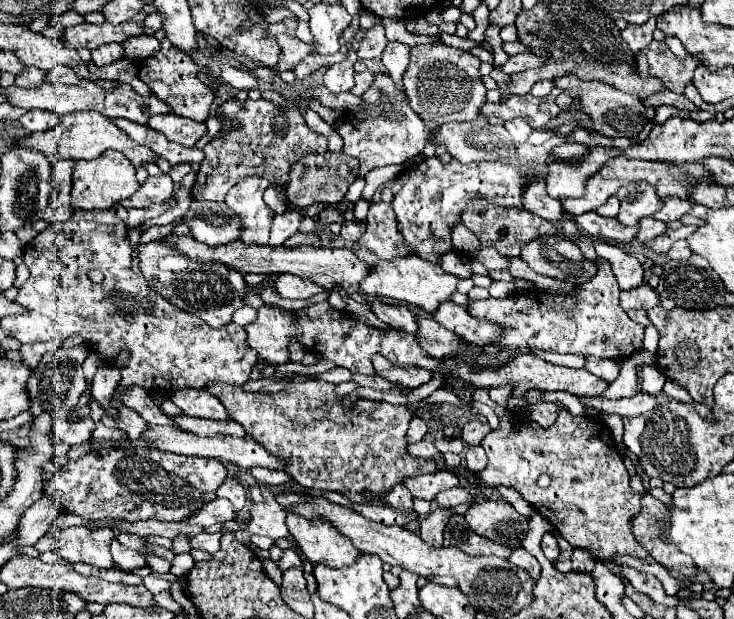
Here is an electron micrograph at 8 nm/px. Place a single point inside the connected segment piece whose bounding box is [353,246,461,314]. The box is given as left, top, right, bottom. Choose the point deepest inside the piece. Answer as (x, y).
(413, 280)

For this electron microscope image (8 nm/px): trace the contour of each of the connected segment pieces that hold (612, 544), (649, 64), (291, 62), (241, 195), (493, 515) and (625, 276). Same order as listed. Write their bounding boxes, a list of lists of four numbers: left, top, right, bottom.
[[479,402,647,560],[633,40,699,94],[275,34,311,72],[225,176,275,244],[465,500,527,548],[593,242,643,290]]

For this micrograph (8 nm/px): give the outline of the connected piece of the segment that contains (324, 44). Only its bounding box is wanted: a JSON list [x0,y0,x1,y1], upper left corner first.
[309,4,351,56]

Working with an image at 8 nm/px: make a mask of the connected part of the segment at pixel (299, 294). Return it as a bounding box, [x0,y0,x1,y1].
[275,274,323,300]

